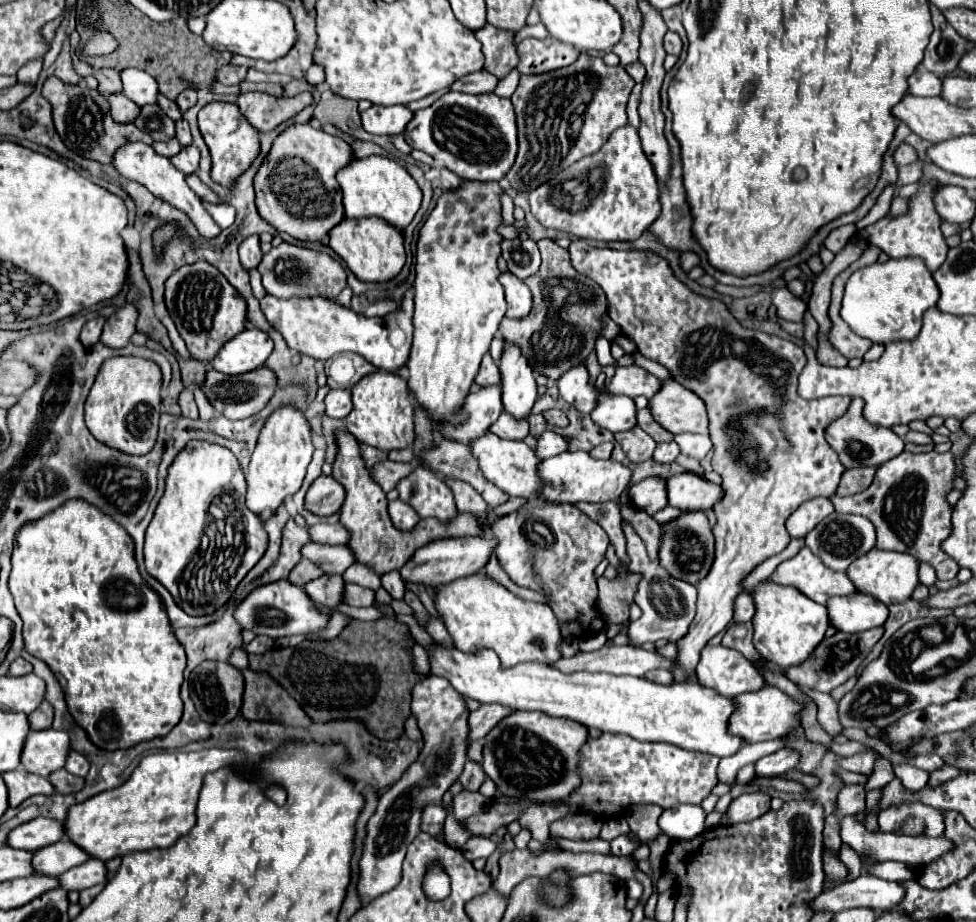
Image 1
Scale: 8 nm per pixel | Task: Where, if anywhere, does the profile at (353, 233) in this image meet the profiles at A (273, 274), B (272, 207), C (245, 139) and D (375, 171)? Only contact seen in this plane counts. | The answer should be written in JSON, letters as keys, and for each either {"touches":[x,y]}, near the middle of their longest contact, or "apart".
{"A":{"touches":[337,258]},"B":{"touches":[336,225]},"C":"apart","D":{"touches":[377,217]}}

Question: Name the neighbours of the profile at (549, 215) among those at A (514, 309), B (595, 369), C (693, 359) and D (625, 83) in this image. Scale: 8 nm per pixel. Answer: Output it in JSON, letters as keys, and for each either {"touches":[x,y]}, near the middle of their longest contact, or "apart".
{"A":"apart","B":"apart","C":{"touches":[581,238]},"D":{"touches":[578,160]}}

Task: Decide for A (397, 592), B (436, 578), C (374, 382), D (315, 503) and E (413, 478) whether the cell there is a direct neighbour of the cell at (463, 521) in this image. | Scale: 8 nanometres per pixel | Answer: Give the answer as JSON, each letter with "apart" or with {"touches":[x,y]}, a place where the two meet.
{"A":{"touches":[389,570]},"B":{"touches":[441,539]},"C":{"touches":[352,435]},"D":{"touches":[343,487]},"E":{"touches":[439,518]}}

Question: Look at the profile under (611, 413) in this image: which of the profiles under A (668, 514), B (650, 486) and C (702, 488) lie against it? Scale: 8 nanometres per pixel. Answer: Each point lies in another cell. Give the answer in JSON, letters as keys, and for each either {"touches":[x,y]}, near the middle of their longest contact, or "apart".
{"A":"apart","B":"apart","C":"apart"}

